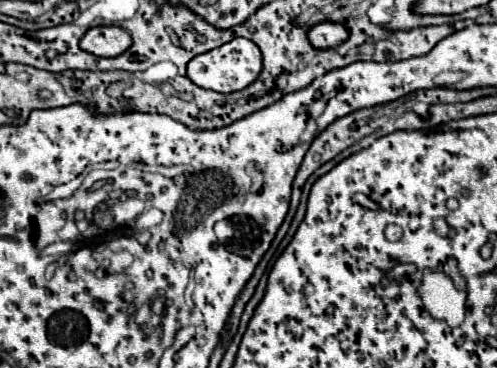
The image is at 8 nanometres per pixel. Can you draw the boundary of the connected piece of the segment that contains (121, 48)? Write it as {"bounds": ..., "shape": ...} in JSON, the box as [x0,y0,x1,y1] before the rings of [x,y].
{"bounds":[79,27,131,57],"shape":[[[93,27],[89,29],[83,39],[79,41],[79,47],[91,55],[97,57],[117,57],[125,53],[131,45],[131,37],[121,27]]]}

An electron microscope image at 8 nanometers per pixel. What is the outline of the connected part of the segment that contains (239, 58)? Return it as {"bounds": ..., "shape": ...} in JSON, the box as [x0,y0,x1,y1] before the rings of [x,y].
{"bounds":[187,37,261,94],"shape":[[[235,37],[231,43],[225,43],[209,53],[197,55],[187,65],[187,75],[195,85],[223,94],[249,87],[255,81],[255,77],[259,77],[259,73],[261,73],[261,51],[253,41],[243,37]]]}

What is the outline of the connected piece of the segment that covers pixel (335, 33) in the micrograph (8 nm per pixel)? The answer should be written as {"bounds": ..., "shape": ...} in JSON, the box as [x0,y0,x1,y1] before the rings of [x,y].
{"bounds":[307,21,349,51],"shape":[[[321,21],[321,23],[315,23],[307,31],[307,39],[309,39],[311,47],[315,47],[319,51],[327,51],[327,49],[333,49],[333,47],[345,43],[349,39],[349,29],[343,23]]]}

